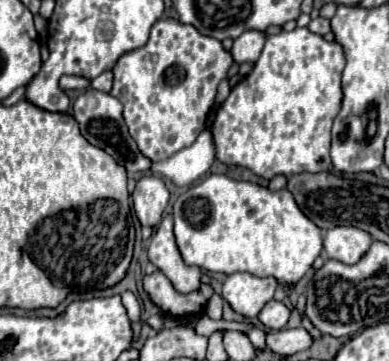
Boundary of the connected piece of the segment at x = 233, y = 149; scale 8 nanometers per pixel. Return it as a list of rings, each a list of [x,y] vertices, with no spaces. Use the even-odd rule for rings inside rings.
[[[296,27],[294,31],[282,31],[278,35],[270,35],[266,39],[266,45],[262,49],[260,59],[256,61],[254,69],[250,75],[246,75],[228,95],[228,99],[220,105],[214,123],[212,123],[212,137],[214,137],[214,145],[216,145],[216,159],[226,163],[226,165],[240,165],[240,167],[248,167],[252,169],[256,175],[272,179],[276,175],[298,175],[298,173],[320,173],[320,171],[330,171],[332,161],[330,161],[330,129],[332,129],[332,121],[340,111],[340,101],[342,101],[342,89],[340,89],[340,77],[342,77],[342,69],[344,69],[344,53],[342,47],[338,43],[328,43],[322,39],[322,35],[316,35],[308,29],[300,29]]]

